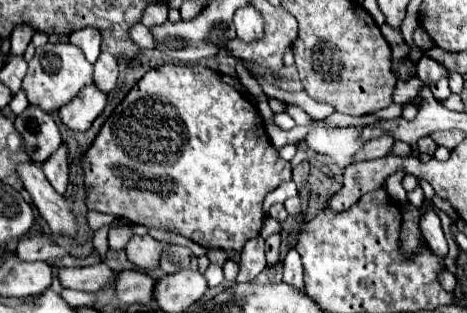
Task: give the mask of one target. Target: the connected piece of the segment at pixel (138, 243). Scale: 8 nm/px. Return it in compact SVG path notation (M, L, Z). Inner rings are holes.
M145 234L145 236L133 236L127 242L125 252L127 252L127 258L139 270L153 270L153 268L159 268L159 258L161 258L165 246L167 246L165 242L159 242L159 240L151 238L149 234Z

